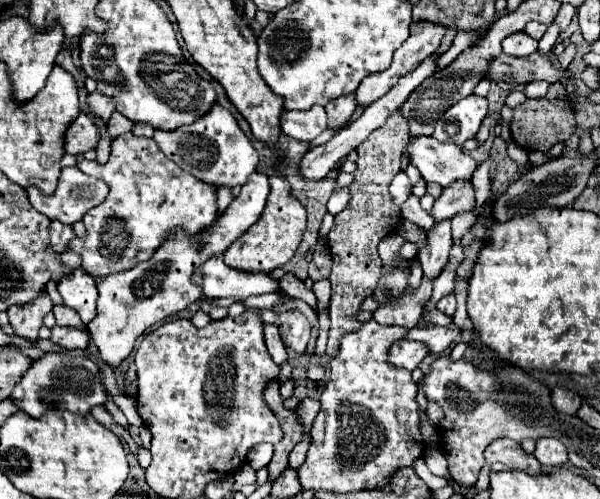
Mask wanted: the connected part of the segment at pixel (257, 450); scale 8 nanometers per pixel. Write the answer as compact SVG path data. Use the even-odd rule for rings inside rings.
M267 444L265 446L255 446L253 450L249 450L247 460L249 460L249 464L251 464L253 470L259 470L259 468L263 468L263 466L269 464L271 454L273 454L273 446L267 446Z

